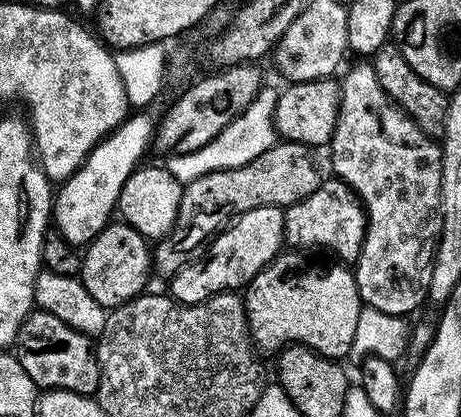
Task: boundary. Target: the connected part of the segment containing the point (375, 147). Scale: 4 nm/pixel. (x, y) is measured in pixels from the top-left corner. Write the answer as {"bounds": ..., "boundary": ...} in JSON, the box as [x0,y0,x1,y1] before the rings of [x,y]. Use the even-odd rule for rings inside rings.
{"bounds":[331,62,443,317],"boundary":[[[359,62],[347,73],[339,85],[339,113],[335,129],[331,135],[331,168],[336,177],[344,180],[359,195],[363,210],[367,213],[367,233],[359,251],[359,258],[354,265],[355,285],[364,305],[373,310],[381,310],[385,314],[410,317],[407,308],[399,308],[399,304],[391,304],[395,300],[395,292],[399,292],[399,300],[407,304],[424,307],[429,290],[429,278],[433,274],[435,251],[439,245],[439,235],[443,225],[443,207],[441,206],[441,170],[443,169],[443,150],[438,139],[432,138],[405,114],[405,110],[391,101],[385,94],[381,82],[377,82],[374,63]],[[399,240],[415,240],[415,256],[419,252],[427,252],[427,260],[403,260],[403,264],[423,264],[423,272],[419,272],[419,280],[411,276],[411,280],[403,280],[403,288],[395,288],[395,268],[391,268],[391,248],[399,244]],[[419,240],[427,240],[427,248],[419,248]]]}

